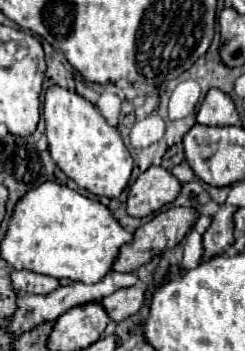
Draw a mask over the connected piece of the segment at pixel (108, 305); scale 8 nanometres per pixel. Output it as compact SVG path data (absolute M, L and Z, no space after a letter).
M128 287L128 289L118 289L116 293L104 297L100 303L104 305L110 319L120 323L120 321L136 315L144 307L146 295L138 287Z

